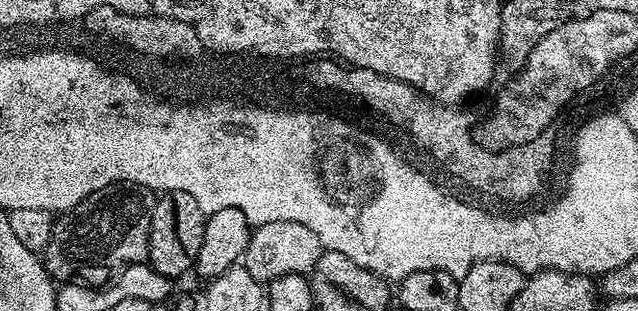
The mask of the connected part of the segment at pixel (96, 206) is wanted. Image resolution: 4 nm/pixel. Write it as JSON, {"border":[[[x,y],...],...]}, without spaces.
{"border":[[[130,186],[101,188],[93,192],[88,198],[81,200],[78,205],[65,213],[65,215],[55,223],[54,232],[50,236],[50,244],[44,250],[53,275],[55,277],[66,276],[62,278],[81,277],[83,281],[90,282],[93,281],[93,276],[102,276],[109,268],[121,270],[125,268],[127,264],[143,263],[150,255],[151,205],[148,203],[148,200],[146,202],[141,194],[143,195],[141,191],[135,190]]]}

